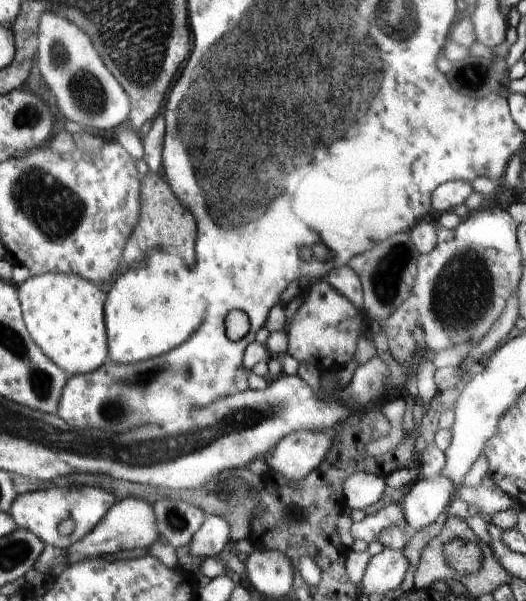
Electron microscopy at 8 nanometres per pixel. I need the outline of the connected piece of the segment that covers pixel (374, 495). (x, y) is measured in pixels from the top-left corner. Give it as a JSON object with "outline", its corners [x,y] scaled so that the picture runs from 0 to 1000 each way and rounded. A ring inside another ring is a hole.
{"outline":[[[673,785],[650,804],[650,820],[667,849],[694,849],[722,834],[734,809],[732,794],[700,785]]]}

